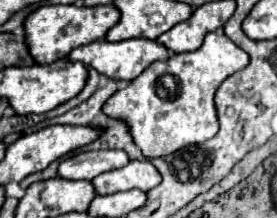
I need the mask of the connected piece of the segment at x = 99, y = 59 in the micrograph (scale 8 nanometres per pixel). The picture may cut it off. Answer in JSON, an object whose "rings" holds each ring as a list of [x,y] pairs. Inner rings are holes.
{"rings":[[[130,38],[130,40],[120,40],[120,42],[96,40],[96,42],[90,42],[86,46],[74,48],[68,58],[72,58],[72,62],[82,62],[86,66],[92,66],[100,74],[106,74],[108,78],[114,78],[114,80],[134,80],[152,62],[156,62],[156,60],[168,60],[168,56],[170,56],[168,48],[164,44],[160,44],[160,42],[156,42],[156,40]]]}

